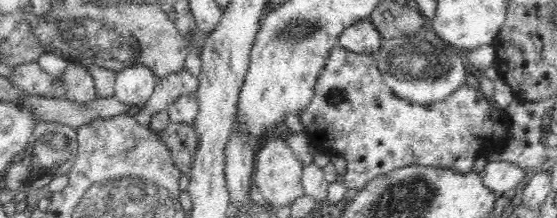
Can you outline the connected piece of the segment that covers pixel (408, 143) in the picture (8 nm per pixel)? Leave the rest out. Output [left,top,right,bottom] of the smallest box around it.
[299,45,511,190]

